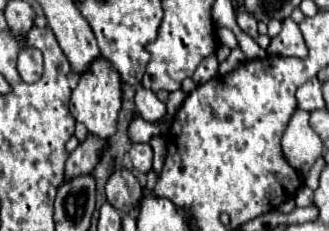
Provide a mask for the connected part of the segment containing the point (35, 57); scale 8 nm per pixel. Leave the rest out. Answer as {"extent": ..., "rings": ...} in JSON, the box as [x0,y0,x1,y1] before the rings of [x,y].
{"extent":[18,47,42,83],"rings":[[[22,47],[18,53],[18,73],[26,83],[34,83],[42,77],[42,53],[34,47]]]}

